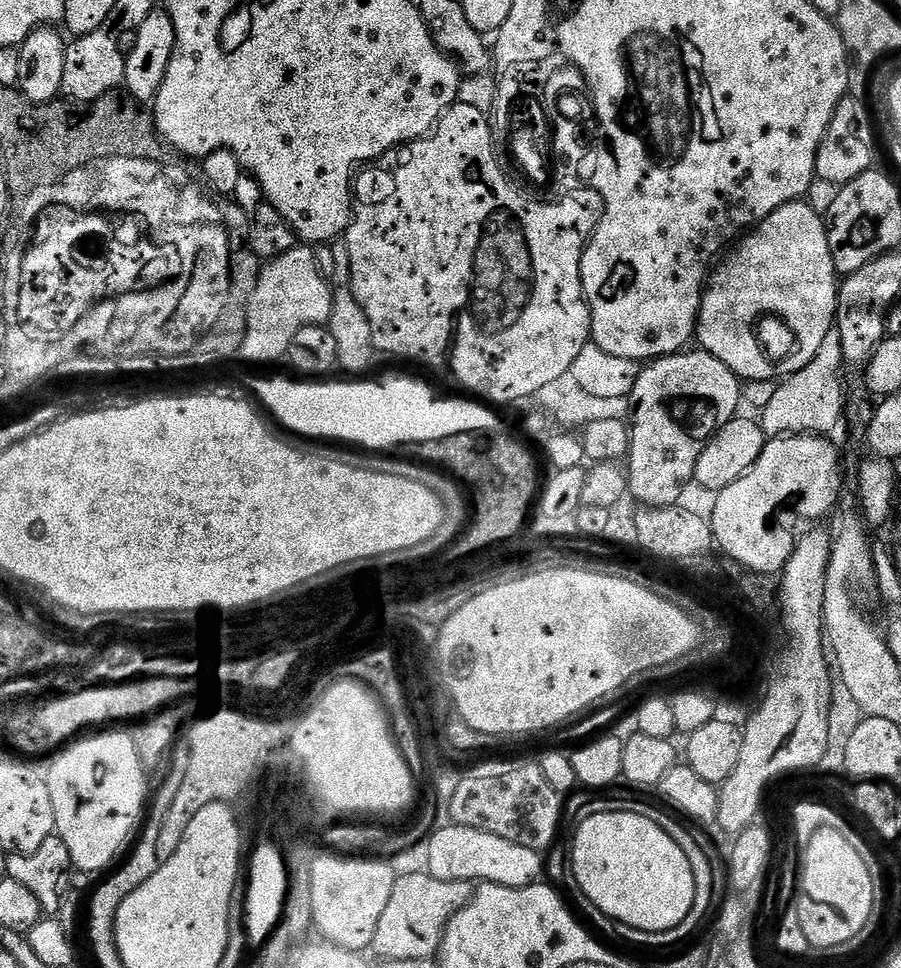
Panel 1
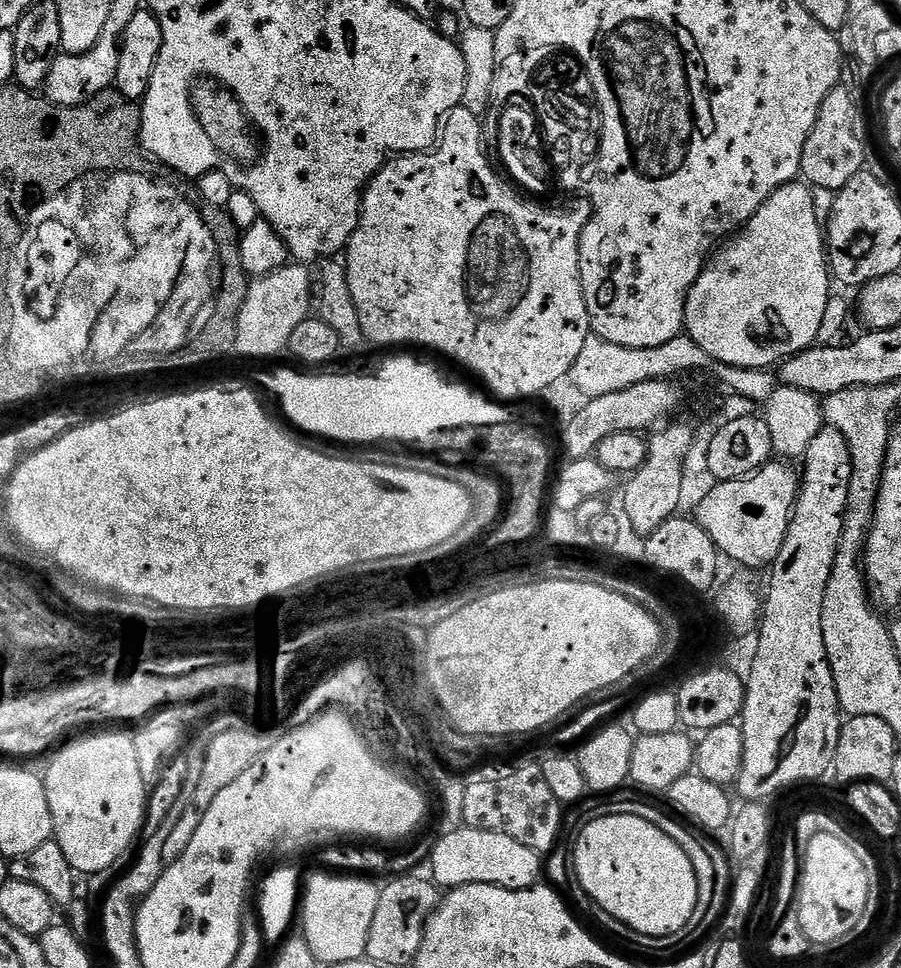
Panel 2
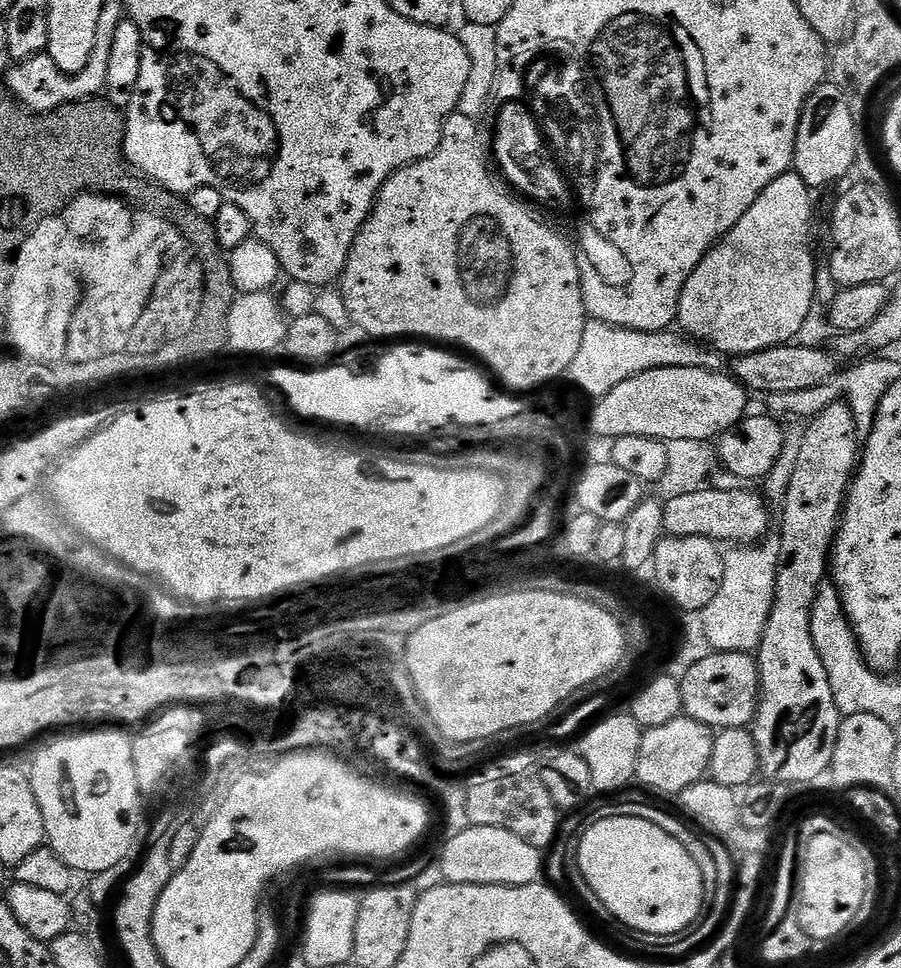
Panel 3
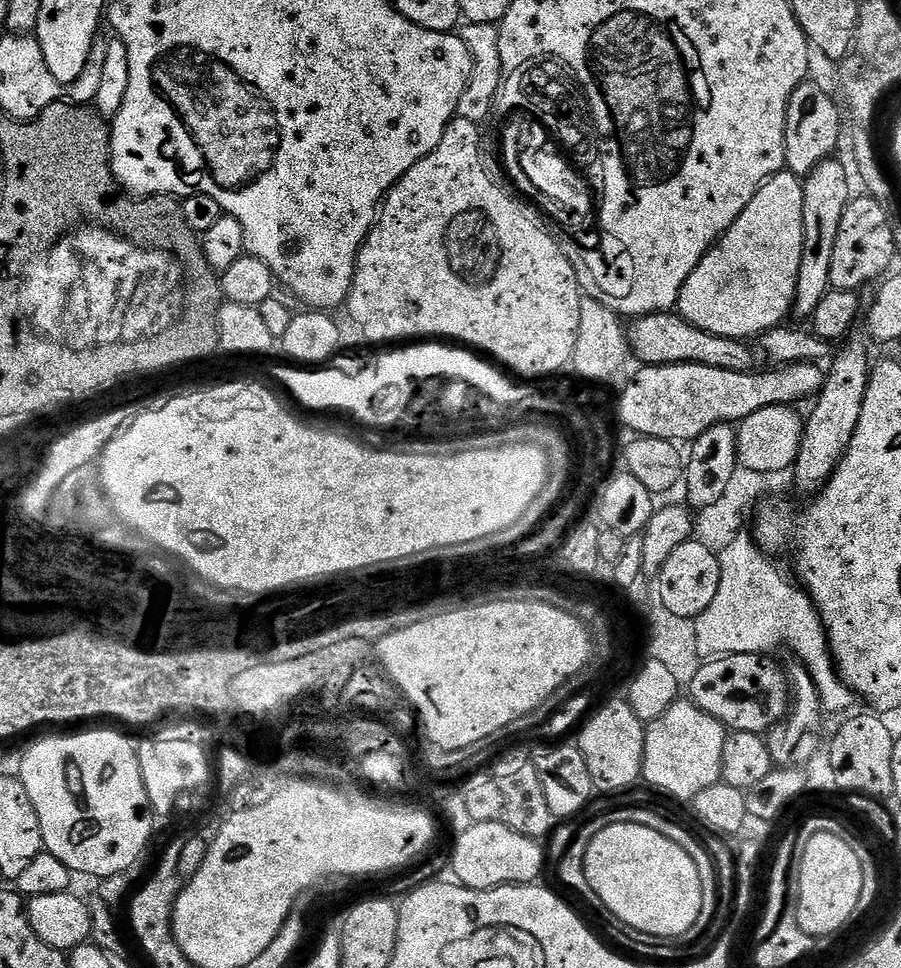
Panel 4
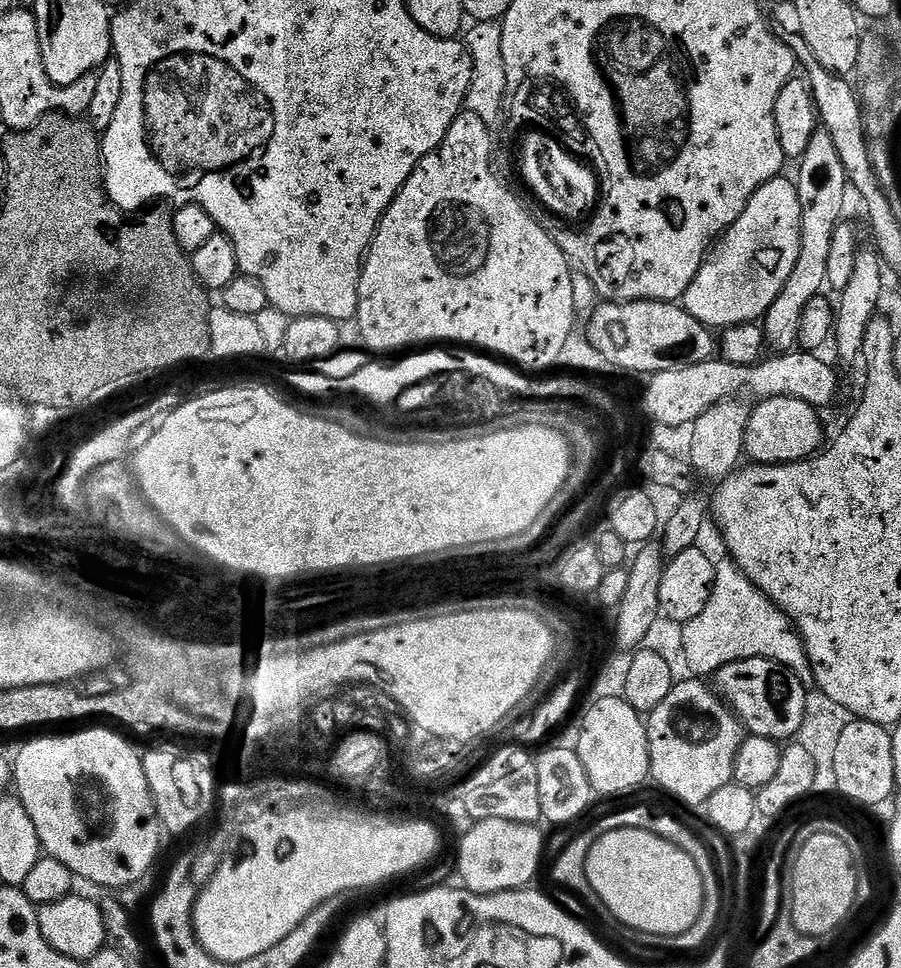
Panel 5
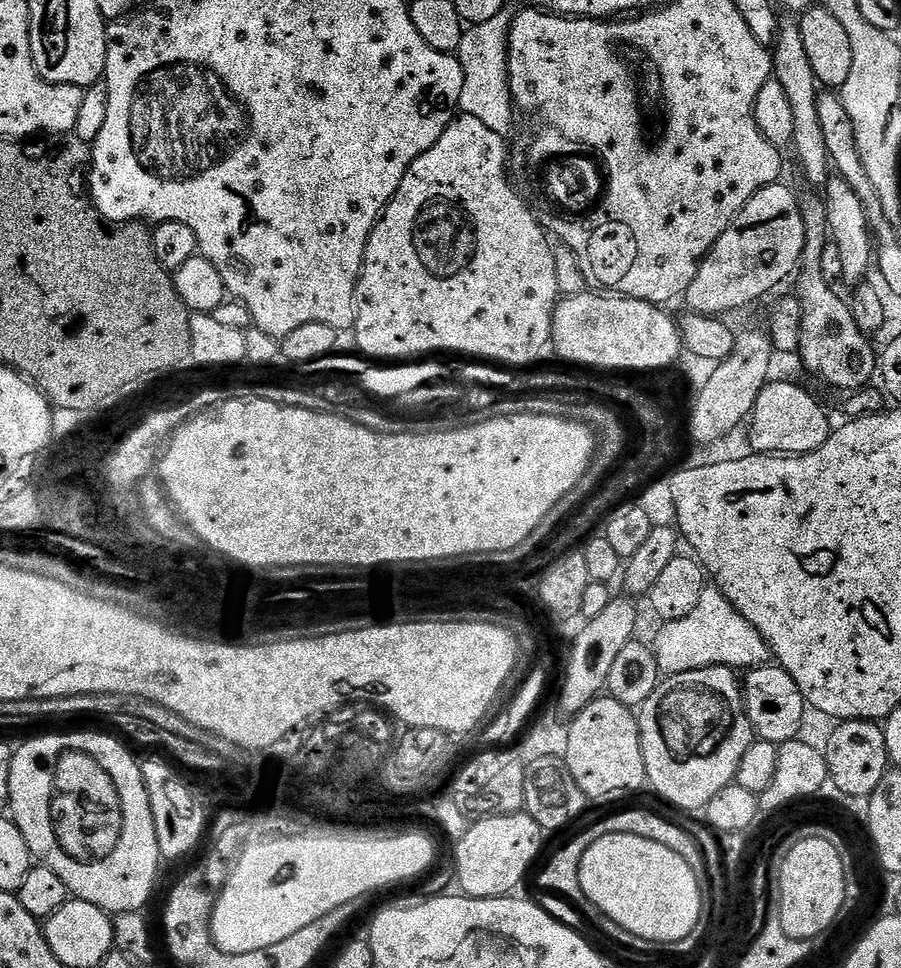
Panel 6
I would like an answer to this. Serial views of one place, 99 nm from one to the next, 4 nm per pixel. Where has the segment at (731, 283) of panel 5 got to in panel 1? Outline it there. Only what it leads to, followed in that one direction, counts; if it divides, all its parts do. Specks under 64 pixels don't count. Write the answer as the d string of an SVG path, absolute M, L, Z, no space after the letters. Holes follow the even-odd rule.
M795 200L786 206L782 206L778 210L774 210L774 214L770 214L762 223L755 225L755 227L727 253L727 256L728 261L726 261L717 272L715 269L715 271L711 273L710 279L707 281L704 289L704 297L700 299L700 313L696 319L695 334L695 339L698 341L698 344L700 340L699 347L703 349L703 351L709 352L714 358L718 358L718 362L722 362L722 366L729 368L735 376L739 376L741 381L744 382L754 380L779 381L781 378L793 376L795 372L802 370L812 361L814 354L818 354L818 350L822 346L822 341L826 339L826 334L830 334L834 331L836 322L838 273L834 266L834 258L830 254L828 226L825 217L821 215L821 213L819 216L819 214L808 205L808 202Z

